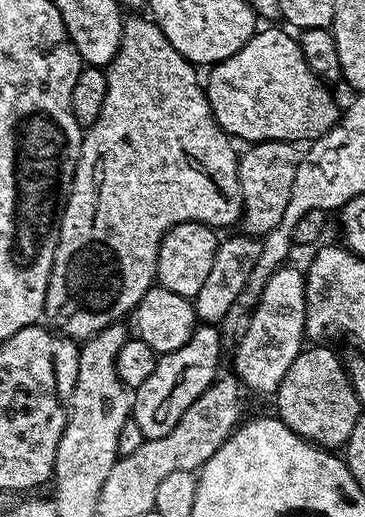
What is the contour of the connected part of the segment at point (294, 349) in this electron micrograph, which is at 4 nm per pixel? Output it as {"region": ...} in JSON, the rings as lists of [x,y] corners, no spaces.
{"region":[[[281,266],[266,282],[258,298],[248,324],[235,341],[236,369],[234,375],[249,393],[275,393],[286,378],[290,362],[298,358],[306,344],[304,323],[306,322],[306,298],[304,297],[304,272],[301,269]]]}

